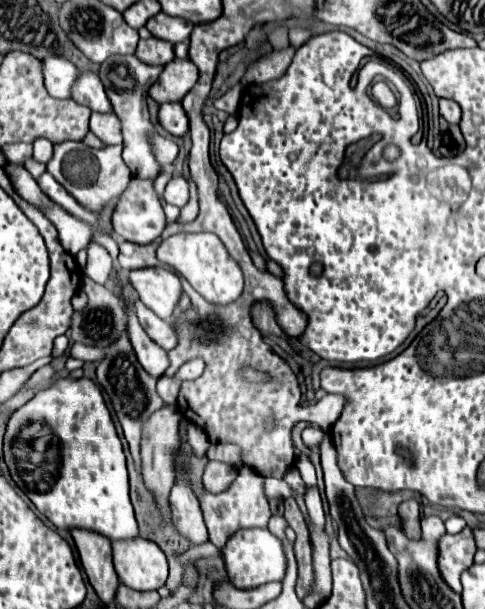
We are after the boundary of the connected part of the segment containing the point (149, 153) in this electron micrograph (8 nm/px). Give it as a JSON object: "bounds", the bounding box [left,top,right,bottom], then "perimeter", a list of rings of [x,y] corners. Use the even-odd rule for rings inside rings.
{"bounds":[100,56,164,180],"perimeter":[[[112,56],[100,68],[100,80],[106,86],[106,94],[112,102],[114,114],[122,122],[122,134],[124,134],[122,158],[124,158],[126,166],[132,170],[132,176],[146,178],[146,180],[154,180],[164,170],[160,166],[160,162],[156,160],[154,146],[152,146],[152,140],[150,140],[152,132],[154,132],[154,126],[150,122],[148,106],[146,106],[148,88],[158,80],[160,72],[162,72],[162,68],[148,66],[148,64],[140,62],[136,56]]]}

